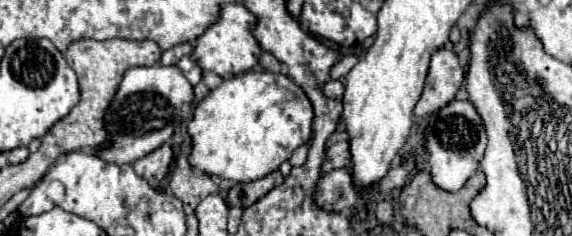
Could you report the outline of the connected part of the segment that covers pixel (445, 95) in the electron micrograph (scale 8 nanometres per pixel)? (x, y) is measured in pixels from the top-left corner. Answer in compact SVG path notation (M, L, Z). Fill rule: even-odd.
M444 47L438 49L432 55L432 67L426 77L426 87L420 101L414 107L414 115L422 117L446 107L454 99L462 79L464 71L458 63L456 53Z

